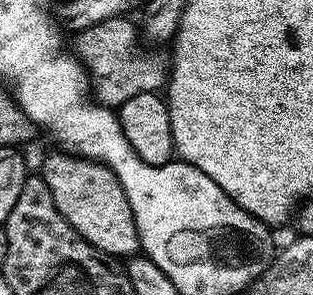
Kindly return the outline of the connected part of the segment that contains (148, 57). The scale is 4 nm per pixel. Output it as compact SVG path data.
M116 16L107 22L87 26L87 30L76 33L71 40L72 51L89 73L93 99L114 110L120 109L127 98L135 98L135 94L160 93L169 79L170 65L166 57L164 60L157 53L160 51L141 48L138 25L131 21L129 16Z

